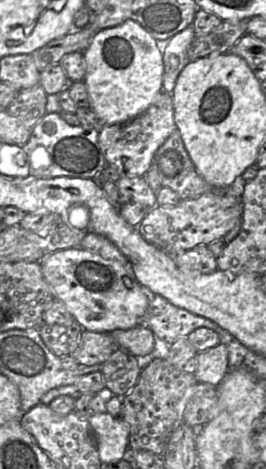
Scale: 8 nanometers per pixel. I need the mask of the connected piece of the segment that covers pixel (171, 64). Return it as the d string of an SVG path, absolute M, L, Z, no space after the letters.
M190 25L184 30L176 33L166 42L161 43L164 73L162 90L171 94L178 75L181 70L190 62L188 50L195 38L193 26Z

